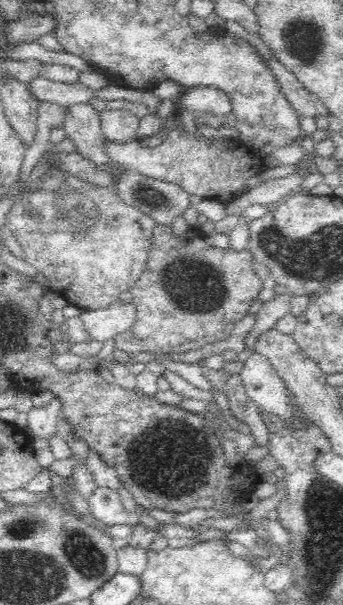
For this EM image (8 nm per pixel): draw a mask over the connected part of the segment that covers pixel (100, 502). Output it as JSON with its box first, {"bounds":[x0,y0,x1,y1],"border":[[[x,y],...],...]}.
{"bounds":[86,488,140,528],"border":[[[96,488],[86,498],[90,505],[90,511],[99,525],[98,528],[106,528],[116,524],[129,524],[134,528],[140,523],[138,516],[134,513],[127,514],[121,504],[117,492],[108,488]]]}

